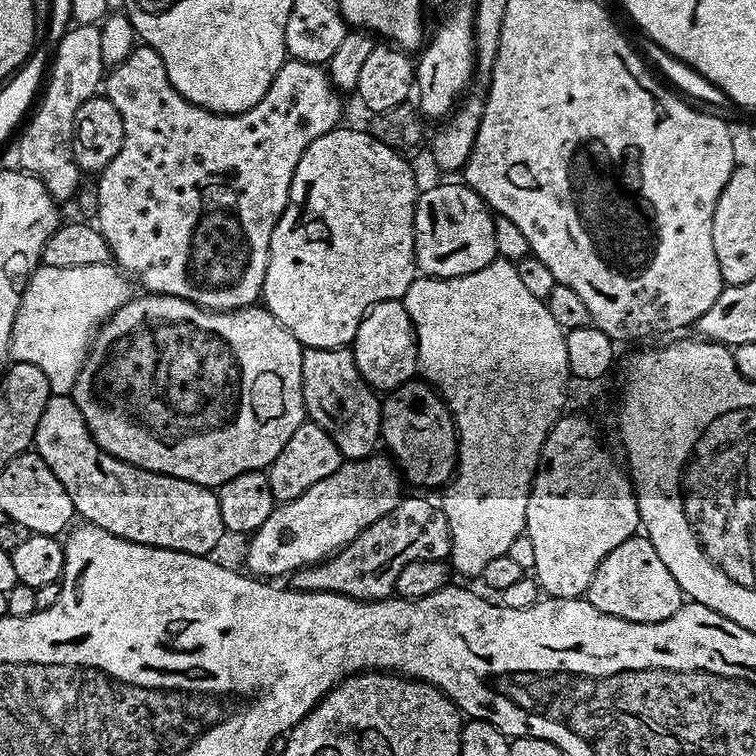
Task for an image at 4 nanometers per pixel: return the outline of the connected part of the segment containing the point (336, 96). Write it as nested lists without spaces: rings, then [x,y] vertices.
[[[137,46],[132,49],[132,52],[126,57],[123,62],[116,68],[111,69],[107,73],[106,79],[102,84],[103,95],[108,97],[110,102],[114,102],[114,110],[118,110],[118,114],[122,114],[122,130],[124,131],[124,141],[122,142],[122,150],[118,150],[118,154],[114,154],[114,162],[110,162],[104,168],[103,172],[99,173],[98,179],[100,180],[96,184],[96,220],[100,232],[106,238],[108,243],[108,251],[111,259],[115,261],[117,265],[137,285],[141,284],[141,289],[147,290],[149,293],[157,296],[177,296],[183,300],[189,300],[194,302],[200,308],[208,308],[212,312],[233,312],[236,308],[246,308],[255,305],[257,301],[261,299],[264,290],[264,279],[266,278],[266,266],[268,265],[268,259],[270,258],[270,238],[274,234],[274,226],[278,222],[278,218],[286,210],[288,205],[288,195],[290,194],[290,182],[294,178],[294,170],[298,166],[298,162],[302,158],[302,154],[306,150],[306,146],[310,146],[310,142],[314,142],[314,138],[322,138],[322,134],[332,131],[341,123],[340,120],[340,99],[342,99],[341,93],[337,89],[332,87],[332,82],[328,78],[327,71],[321,65],[311,64],[310,62],[302,62],[301,60],[294,60],[291,58],[285,59],[284,65],[278,70],[278,74],[274,78],[274,82],[270,86],[270,90],[266,90],[266,94],[262,98],[262,102],[258,102],[250,110],[245,112],[239,112],[237,116],[225,116],[223,112],[211,112],[206,110],[202,106],[192,104],[186,98],[182,98],[182,94],[178,94],[178,90],[174,90],[174,86],[170,82],[170,78],[166,74],[166,66],[162,66],[162,58],[158,58],[158,54],[153,48],[147,46]]]

